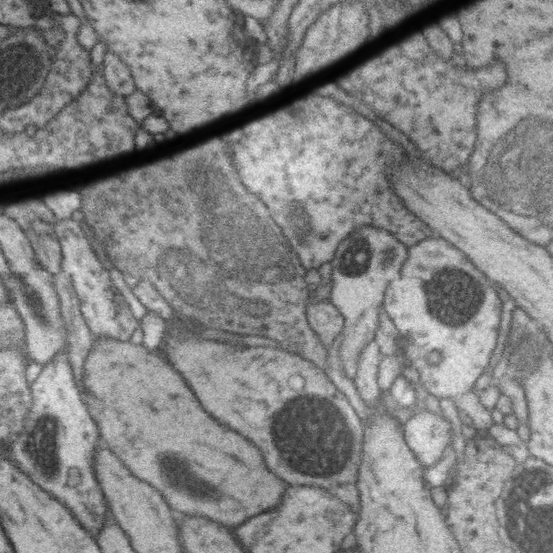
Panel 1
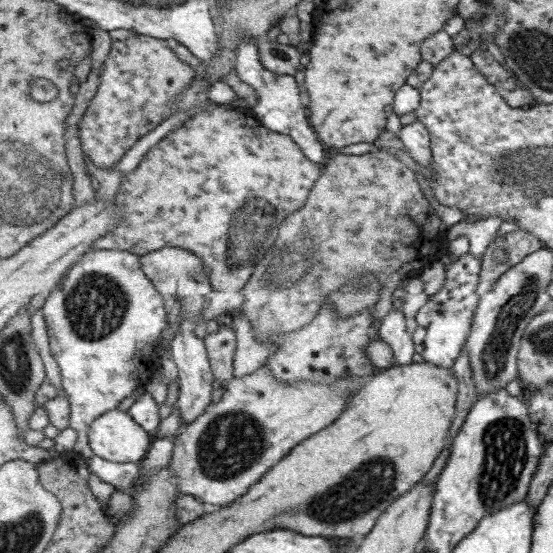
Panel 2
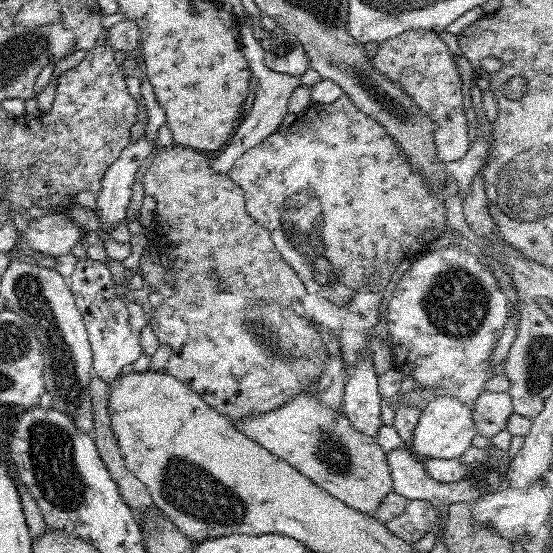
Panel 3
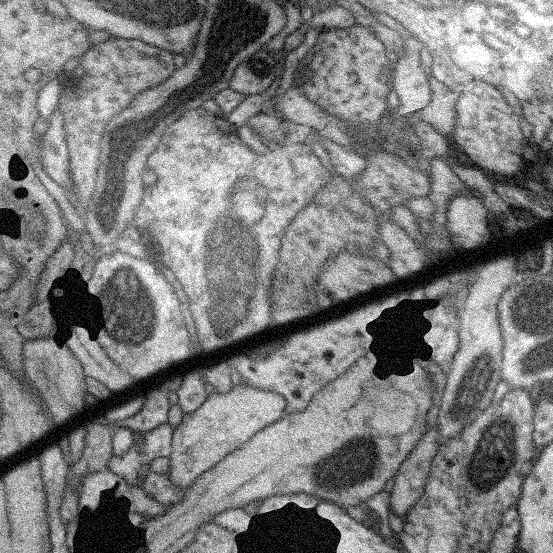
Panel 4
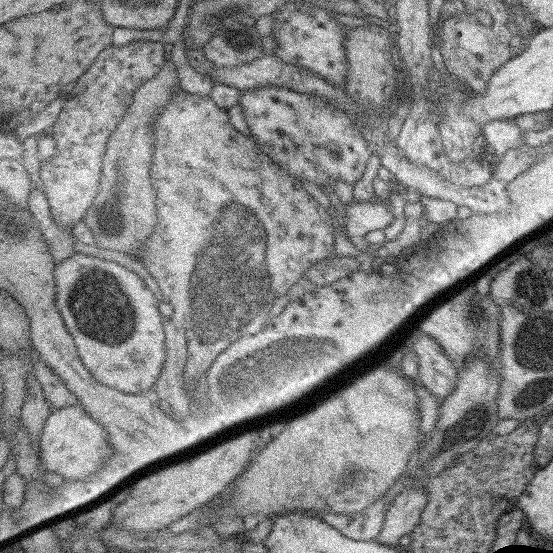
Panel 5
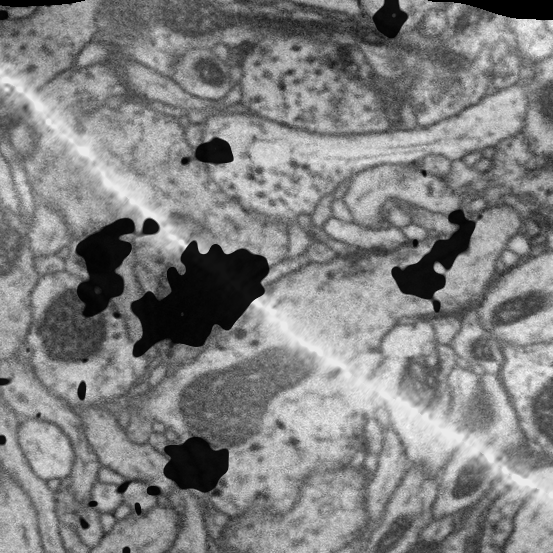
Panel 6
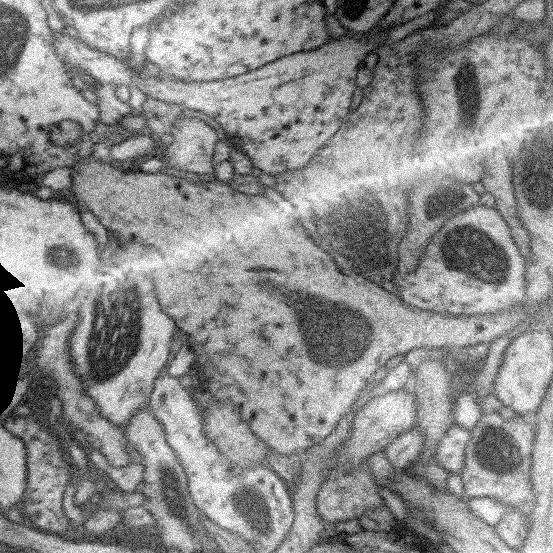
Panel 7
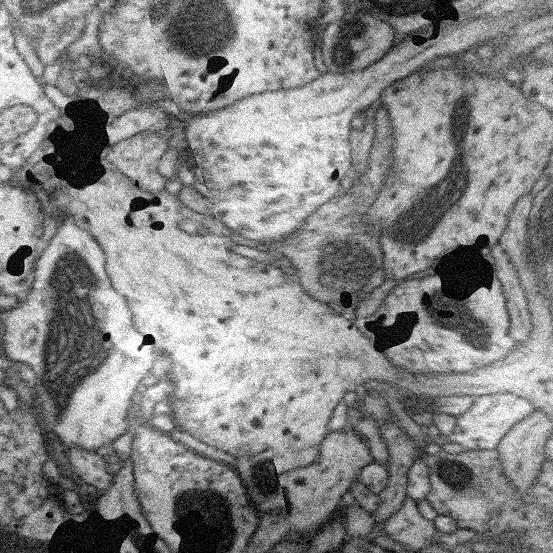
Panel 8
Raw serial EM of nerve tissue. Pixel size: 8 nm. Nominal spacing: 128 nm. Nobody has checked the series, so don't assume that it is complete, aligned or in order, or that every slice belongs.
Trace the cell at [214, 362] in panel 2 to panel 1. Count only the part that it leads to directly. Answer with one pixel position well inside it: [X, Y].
[323, 320]

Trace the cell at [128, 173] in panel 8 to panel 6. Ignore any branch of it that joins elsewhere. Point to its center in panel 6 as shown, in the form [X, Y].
[371, 191]

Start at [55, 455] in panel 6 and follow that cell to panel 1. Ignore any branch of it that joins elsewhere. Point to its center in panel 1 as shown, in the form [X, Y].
[425, 435]

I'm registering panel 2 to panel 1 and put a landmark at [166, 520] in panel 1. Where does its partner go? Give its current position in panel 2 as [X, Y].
[382, 529]

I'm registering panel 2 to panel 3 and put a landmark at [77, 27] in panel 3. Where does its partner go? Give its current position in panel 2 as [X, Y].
[475, 27]

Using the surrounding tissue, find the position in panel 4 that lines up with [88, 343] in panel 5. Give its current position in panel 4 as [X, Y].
[116, 340]

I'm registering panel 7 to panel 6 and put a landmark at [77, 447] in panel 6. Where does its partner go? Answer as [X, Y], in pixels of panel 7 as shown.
[491, 374]

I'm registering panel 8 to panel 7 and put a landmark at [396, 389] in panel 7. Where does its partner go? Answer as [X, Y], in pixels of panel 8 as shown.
[359, 419]

